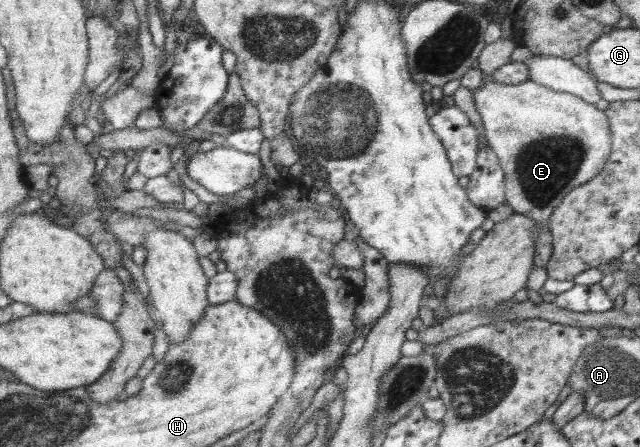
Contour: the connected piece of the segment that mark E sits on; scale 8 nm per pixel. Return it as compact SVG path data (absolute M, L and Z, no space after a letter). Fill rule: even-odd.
M486 78L483 81L483 84L481 84L479 88L476 88L473 93L473 97L474 102L476 103L478 114L480 114L483 122L485 139L487 140L489 147L492 148L492 150L497 154L500 166L505 174L505 202L513 208L513 212L523 214L524 216L531 218L535 224L537 224L537 231L535 234L535 239L533 240L533 242L535 242L535 255L533 259L536 267L542 267L546 271L545 266L550 260L553 251L551 243L552 237L549 229L549 218L551 217L552 211L556 208L556 206L558 206L558 204L560 204L560 201L573 188L584 184L584 182L588 182L588 180L592 180L592 178L594 178L594 176L596 176L596 174L598 174L598 172L604 168L604 165L606 164L606 161L611 153L611 130L608 117L604 114L604 111L600 110L596 105L588 104L572 93L552 90L552 88L542 86L540 83L532 80L521 82L517 85L510 85L502 84L501 82L492 81L491 79Z

